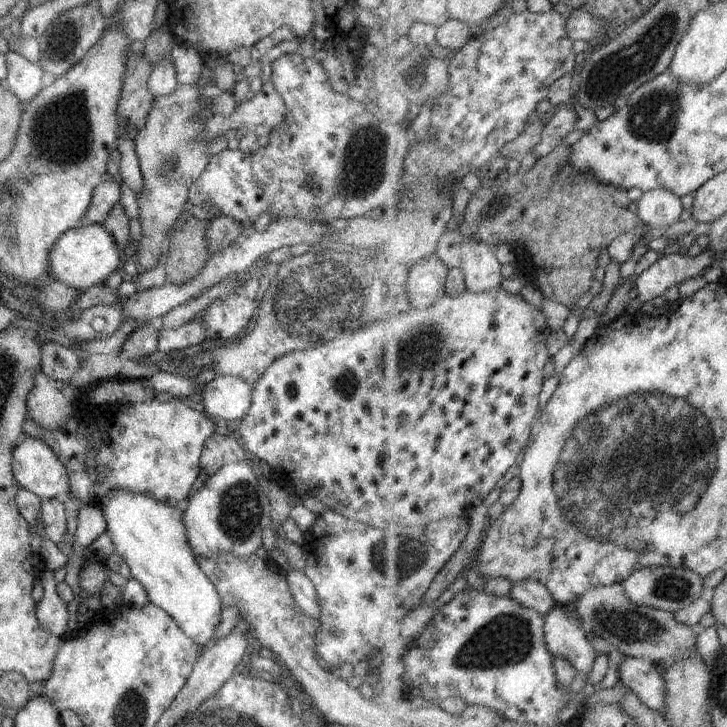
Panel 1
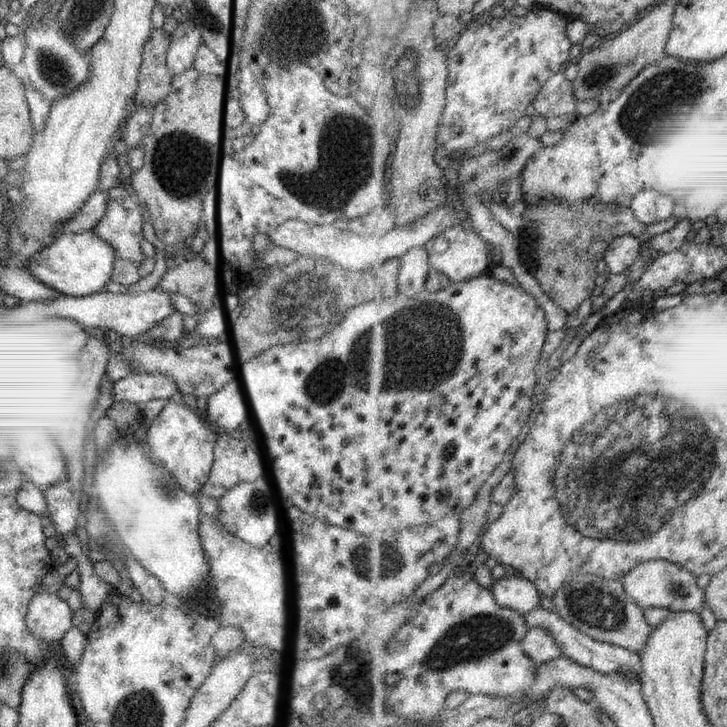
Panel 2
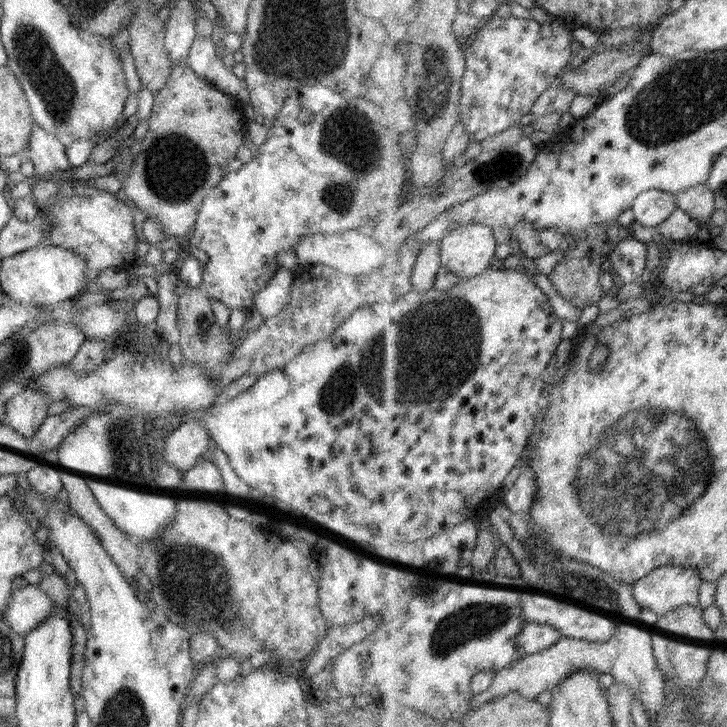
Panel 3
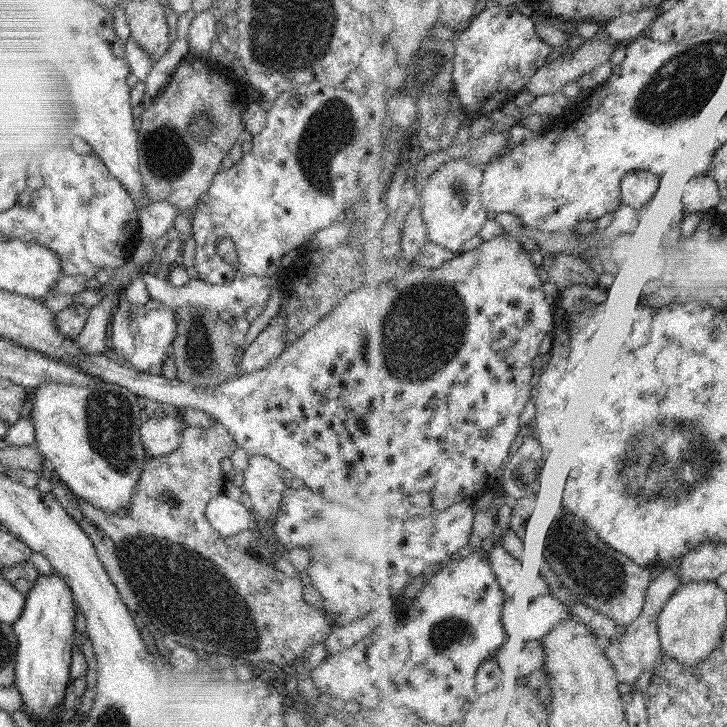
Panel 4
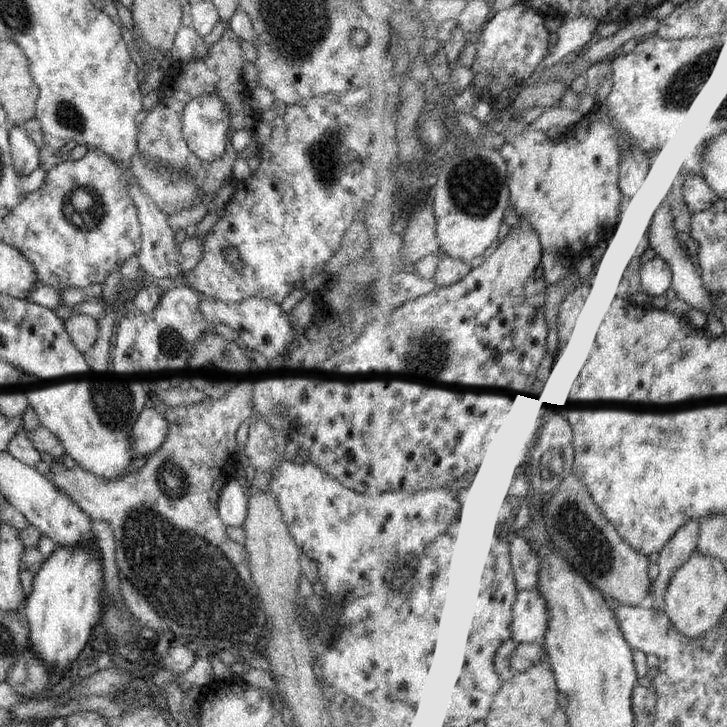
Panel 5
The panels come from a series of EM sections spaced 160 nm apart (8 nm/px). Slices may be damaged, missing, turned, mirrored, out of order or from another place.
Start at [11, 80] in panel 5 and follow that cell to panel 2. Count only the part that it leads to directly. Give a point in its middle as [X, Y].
[4, 125]

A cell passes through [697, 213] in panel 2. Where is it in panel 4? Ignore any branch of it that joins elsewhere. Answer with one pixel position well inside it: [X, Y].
[702, 195]

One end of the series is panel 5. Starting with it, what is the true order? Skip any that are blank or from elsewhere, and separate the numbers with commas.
5, 4, 3, 2, 1

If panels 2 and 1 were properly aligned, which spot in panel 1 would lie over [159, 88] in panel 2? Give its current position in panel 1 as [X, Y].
[150, 89]

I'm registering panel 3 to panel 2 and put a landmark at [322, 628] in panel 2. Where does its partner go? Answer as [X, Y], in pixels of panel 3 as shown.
[347, 613]

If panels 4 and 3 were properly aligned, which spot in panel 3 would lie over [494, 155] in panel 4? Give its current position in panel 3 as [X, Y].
[508, 164]

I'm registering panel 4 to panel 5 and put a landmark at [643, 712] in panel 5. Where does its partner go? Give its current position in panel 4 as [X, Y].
[637, 716]

